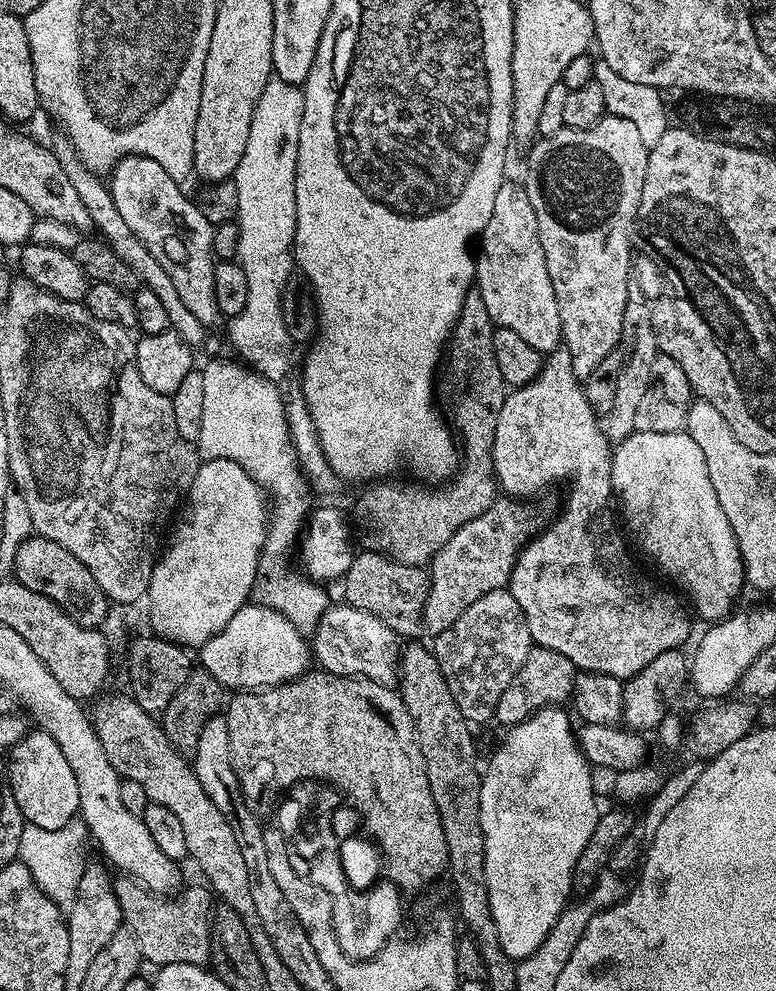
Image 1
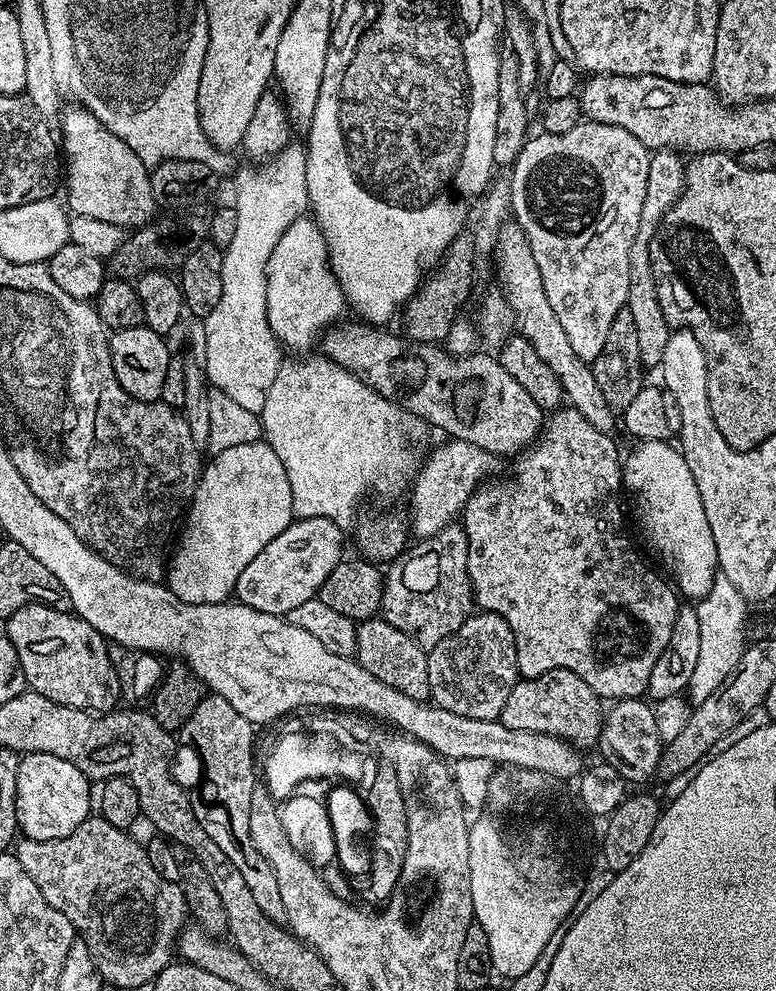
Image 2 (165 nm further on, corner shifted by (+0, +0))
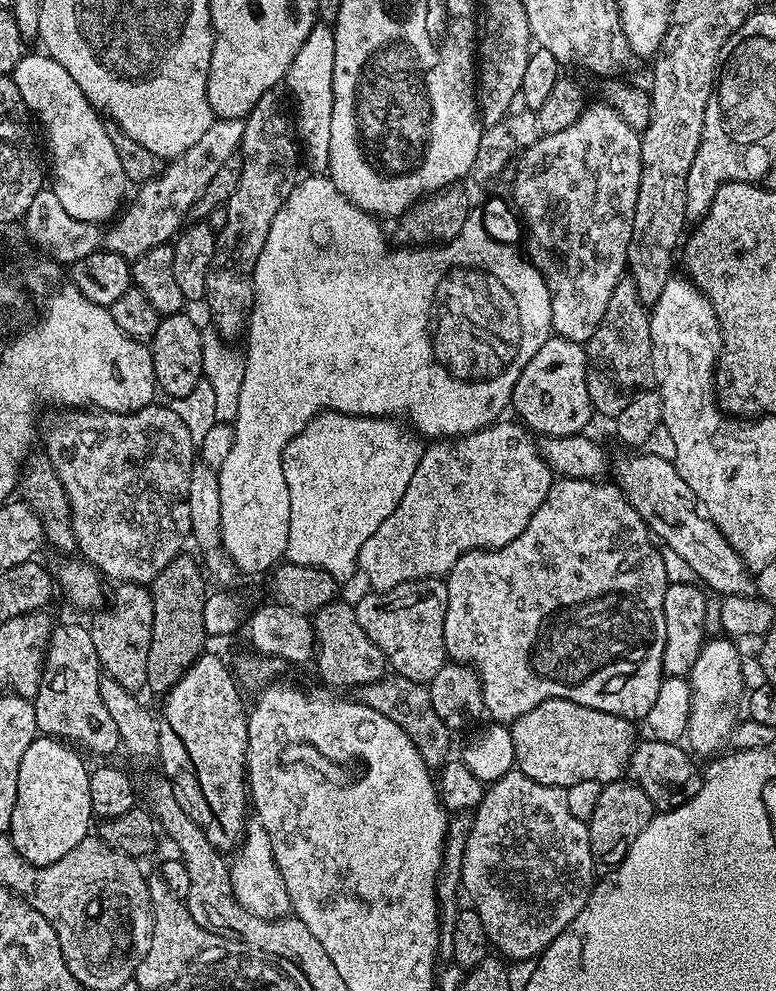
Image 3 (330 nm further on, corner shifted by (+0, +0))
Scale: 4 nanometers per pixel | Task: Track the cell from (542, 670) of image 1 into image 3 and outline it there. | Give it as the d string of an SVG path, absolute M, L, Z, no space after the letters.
M547 700L511 721L515 767L542 786L568 788L578 782L597 780L602 785L621 779L637 747L637 725L626 718L594 710L569 700Z

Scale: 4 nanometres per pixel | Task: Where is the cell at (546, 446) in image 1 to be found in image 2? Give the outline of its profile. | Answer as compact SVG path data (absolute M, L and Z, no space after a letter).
M561 406L545 419L535 441L511 461L512 477L501 484L481 484L464 503L462 513L462 527L468 535L468 577L472 583L475 607L498 614L509 623L510 630L513 631L514 646L517 648L519 675L527 678L546 674L546 670L572 670L574 674L578 674L578 678L582 678L582 682L586 682L586 686L590 686L590 690L594 690L596 696L608 702L643 697L647 693L650 670L654 670L654 662L658 662L662 650L666 650L666 642L670 642L676 615L682 607L677 589L667 579L664 581L658 573L651 572L644 565L643 558L632 549L632 544L624 533L624 516L620 513L622 452L616 449L612 438L609 433L590 426L590 422L586 422L586 418L582 418L576 408Z

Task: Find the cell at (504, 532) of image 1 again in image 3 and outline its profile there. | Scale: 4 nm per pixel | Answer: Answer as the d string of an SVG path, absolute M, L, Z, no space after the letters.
M428 576L424 580L411 580L405 584L398 584L393 588L385 588L383 590L368 590L368 593L361 598L360 601L355 601L354 607L356 617L358 618L358 626L362 626L362 630L366 630L366 634L370 638L370 642L374 642L374 646L378 646L378 650L382 650L387 667L391 669L395 675L405 676L414 682L422 685L427 685L446 663L446 653L444 650L444 627L446 626L446 602L448 601L448 586L443 579Z

